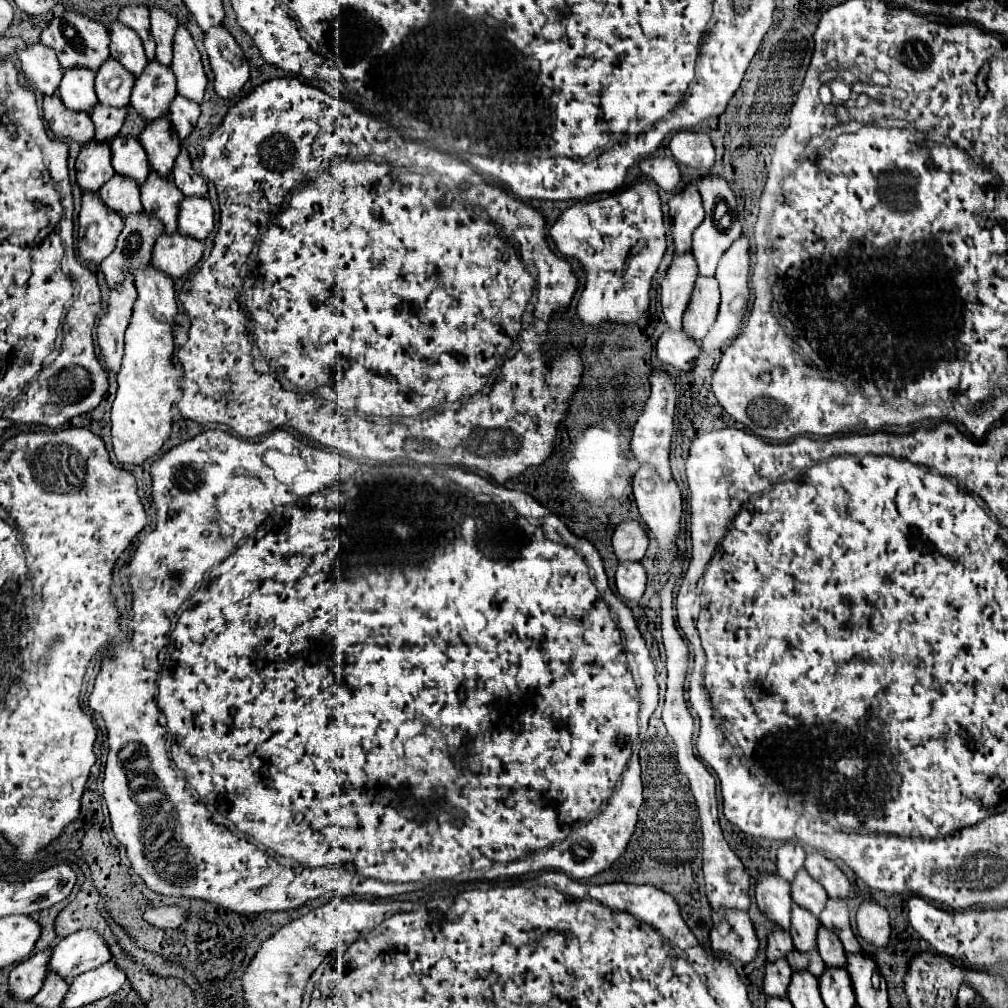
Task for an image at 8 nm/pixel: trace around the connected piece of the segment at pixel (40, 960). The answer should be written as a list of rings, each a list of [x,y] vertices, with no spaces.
[[[50,948],[30,956],[28,960],[14,966],[8,976],[8,988],[14,1000],[32,1000],[34,994],[40,990],[46,978],[46,964],[50,958]]]

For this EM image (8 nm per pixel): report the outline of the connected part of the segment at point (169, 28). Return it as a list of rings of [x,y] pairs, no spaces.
[[[160,8],[150,10],[150,22],[152,22],[152,36],[156,40],[156,60],[164,66],[170,66],[178,22],[174,16],[170,16]]]

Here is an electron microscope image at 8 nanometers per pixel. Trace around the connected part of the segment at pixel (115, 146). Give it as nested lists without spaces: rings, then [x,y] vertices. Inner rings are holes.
[[[118,134],[110,142],[110,150],[112,150],[112,166],[116,174],[124,178],[132,178],[138,186],[142,186],[144,180],[148,178],[150,166],[148,166],[144,148],[140,146],[140,140]]]

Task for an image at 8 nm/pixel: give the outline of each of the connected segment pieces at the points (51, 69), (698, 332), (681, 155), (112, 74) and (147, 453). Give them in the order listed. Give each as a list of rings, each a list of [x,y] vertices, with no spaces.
[[[42,44],[28,46],[26,50],[18,52],[18,60],[30,90],[40,92],[44,96],[54,96],[58,92],[60,78],[64,72],[60,70],[58,58],[52,48],[46,48]]]
[[[698,278],[688,310],[684,312],[684,332],[700,342],[712,328],[720,304],[716,278]]]
[[[678,132],[670,140],[670,150],[676,162],[708,174],[714,164],[714,146],[706,134]]]
[[[108,58],[96,74],[96,96],[102,106],[126,108],[136,78],[114,58]]]
[[[148,266],[144,272],[136,272],[136,288],[138,288],[138,300],[134,306],[134,314],[130,318],[130,326],[126,330],[126,350],[122,358],[122,370],[118,374],[118,392],[116,400],[112,404],[112,450],[116,454],[116,460],[120,466],[140,466],[148,458],[152,458],[164,442],[170,438],[172,430],[172,406],[178,400],[178,384],[172,364],[172,352],[174,352],[174,328],[176,328],[176,294],[174,284],[168,276]]]

